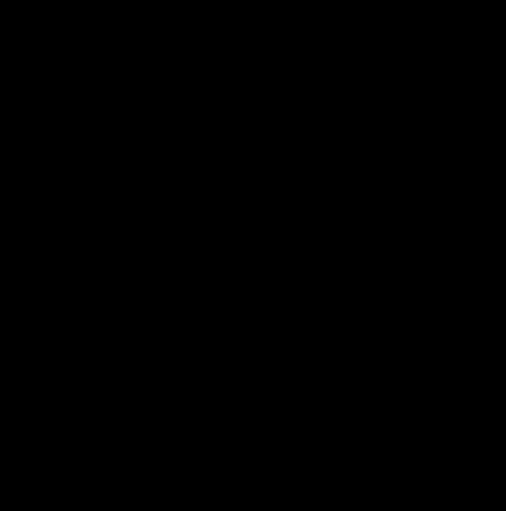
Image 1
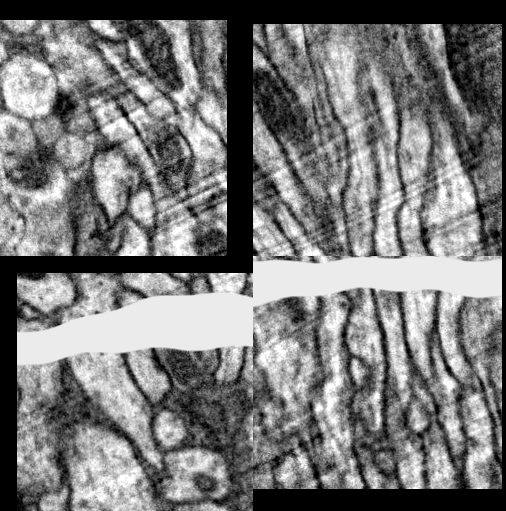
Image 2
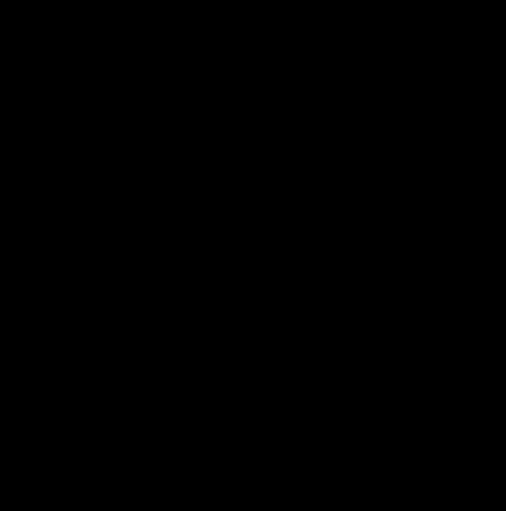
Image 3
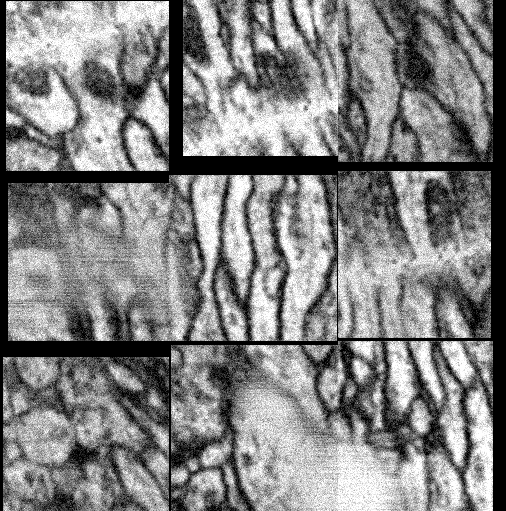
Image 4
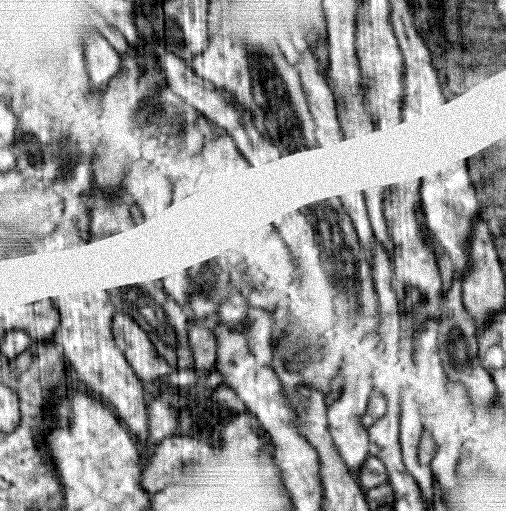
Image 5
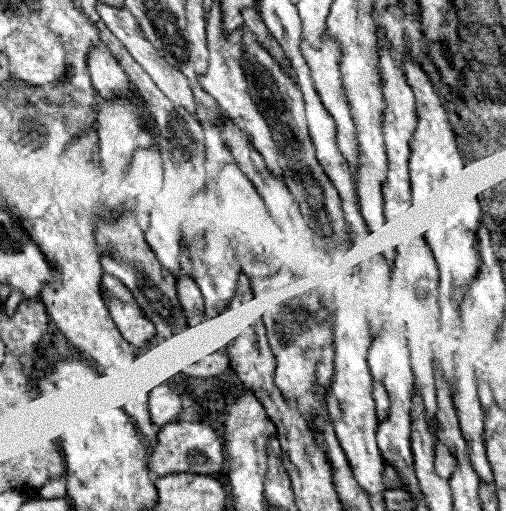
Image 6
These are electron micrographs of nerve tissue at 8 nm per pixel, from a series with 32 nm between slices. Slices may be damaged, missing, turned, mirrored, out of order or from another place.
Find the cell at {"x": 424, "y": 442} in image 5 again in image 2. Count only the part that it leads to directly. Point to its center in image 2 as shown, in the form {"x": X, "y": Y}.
{"x": 418, "y": 419}

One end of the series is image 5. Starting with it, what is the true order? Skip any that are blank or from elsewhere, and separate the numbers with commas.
5, 6, 2, 4

